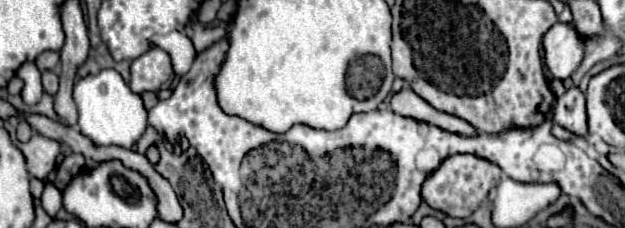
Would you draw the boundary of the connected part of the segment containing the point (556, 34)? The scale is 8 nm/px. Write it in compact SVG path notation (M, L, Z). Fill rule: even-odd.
M558 21L544 35L546 67L554 79L568 79L582 63L588 49L588 39L584 39L578 29L570 23Z

